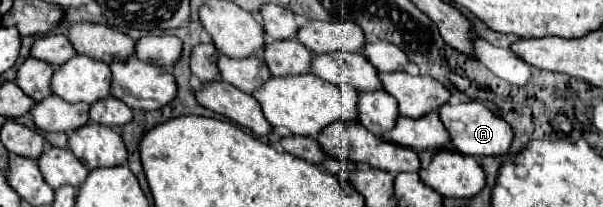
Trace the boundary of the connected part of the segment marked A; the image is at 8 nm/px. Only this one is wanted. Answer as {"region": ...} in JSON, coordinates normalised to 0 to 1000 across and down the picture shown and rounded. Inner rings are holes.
{"region":[[[796,493],[736,502],[733,531],[726,531],[726,551],[730,551],[740,628],[750,657],[753,715],[766,744],[779,744],[779,754],[789,754],[789,763],[799,763],[799,754],[819,754],[823,763],[823,754],[836,754],[849,705],[849,676],[852,676],[849,609]]]}

